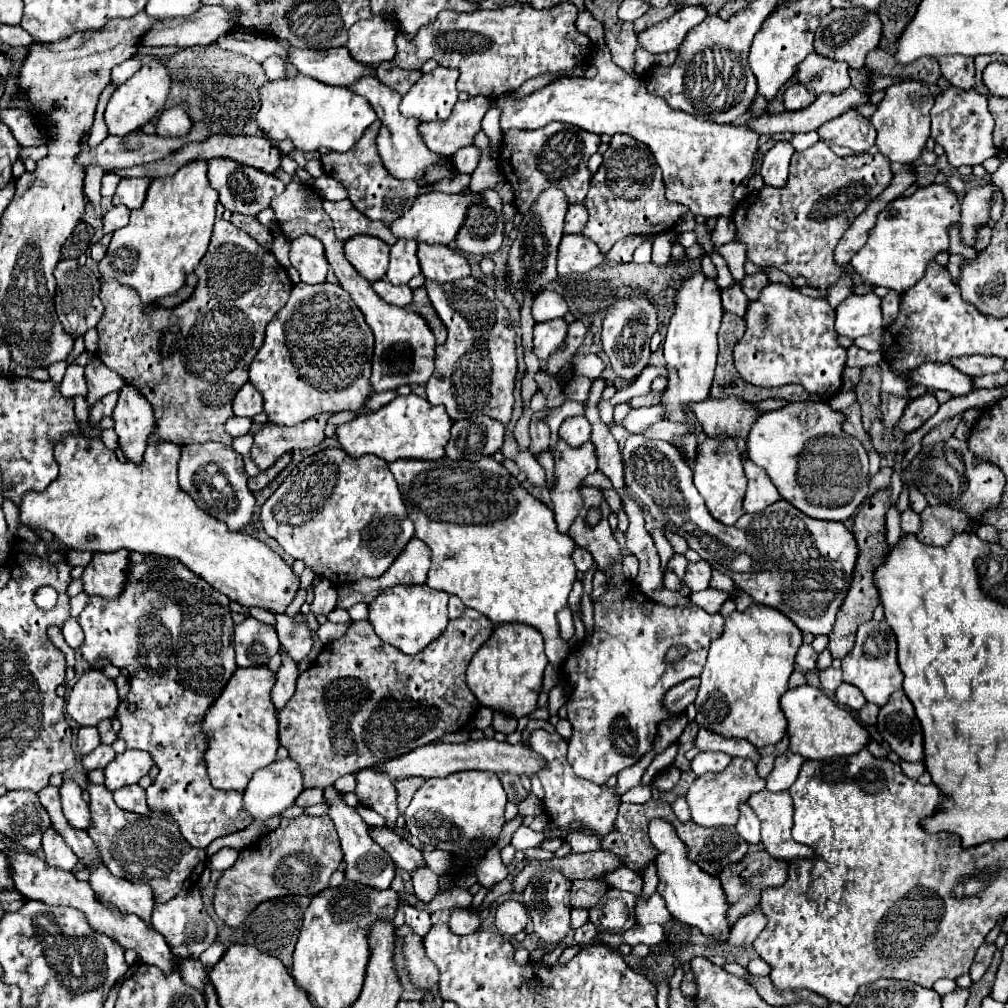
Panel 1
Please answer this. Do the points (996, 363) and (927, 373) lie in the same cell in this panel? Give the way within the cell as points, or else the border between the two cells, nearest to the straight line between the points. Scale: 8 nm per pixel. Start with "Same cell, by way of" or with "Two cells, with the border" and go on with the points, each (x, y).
Two cells, with the border (949, 363), (956, 366), (956, 368), (959, 368), (962, 372), (964, 372), (964, 374), (968, 374), (968, 376), (973, 377)

